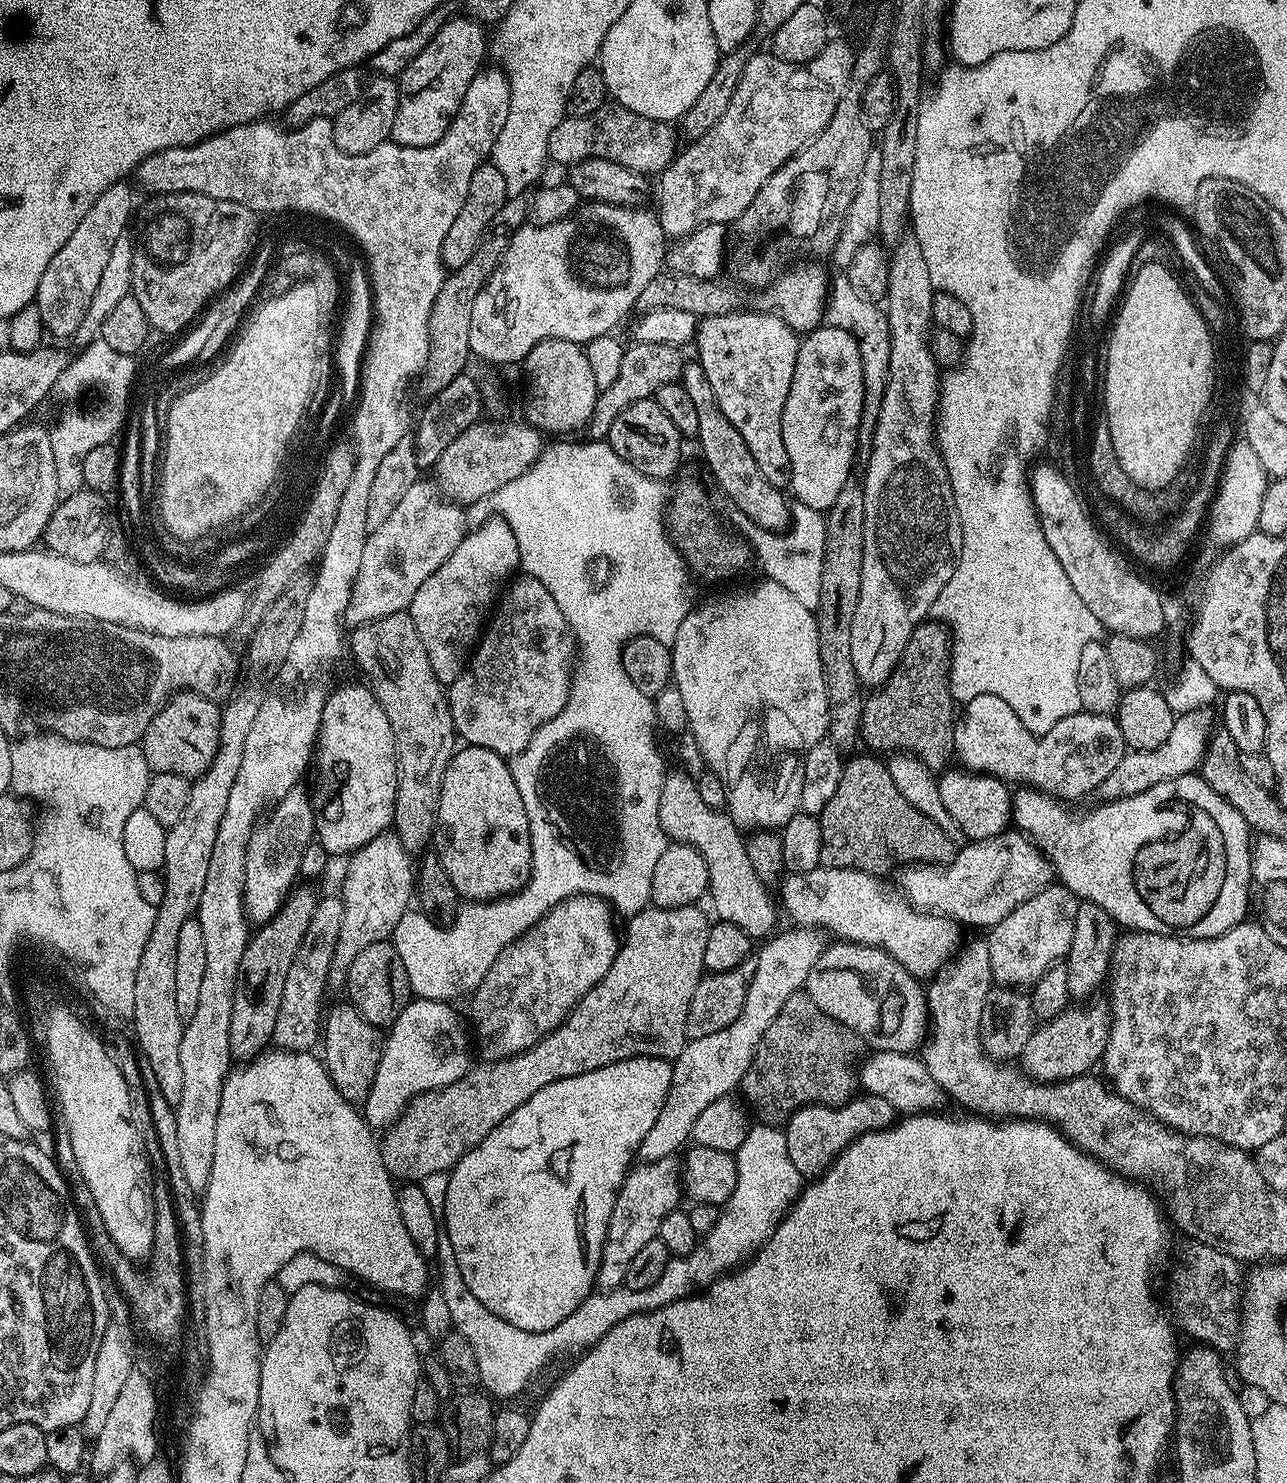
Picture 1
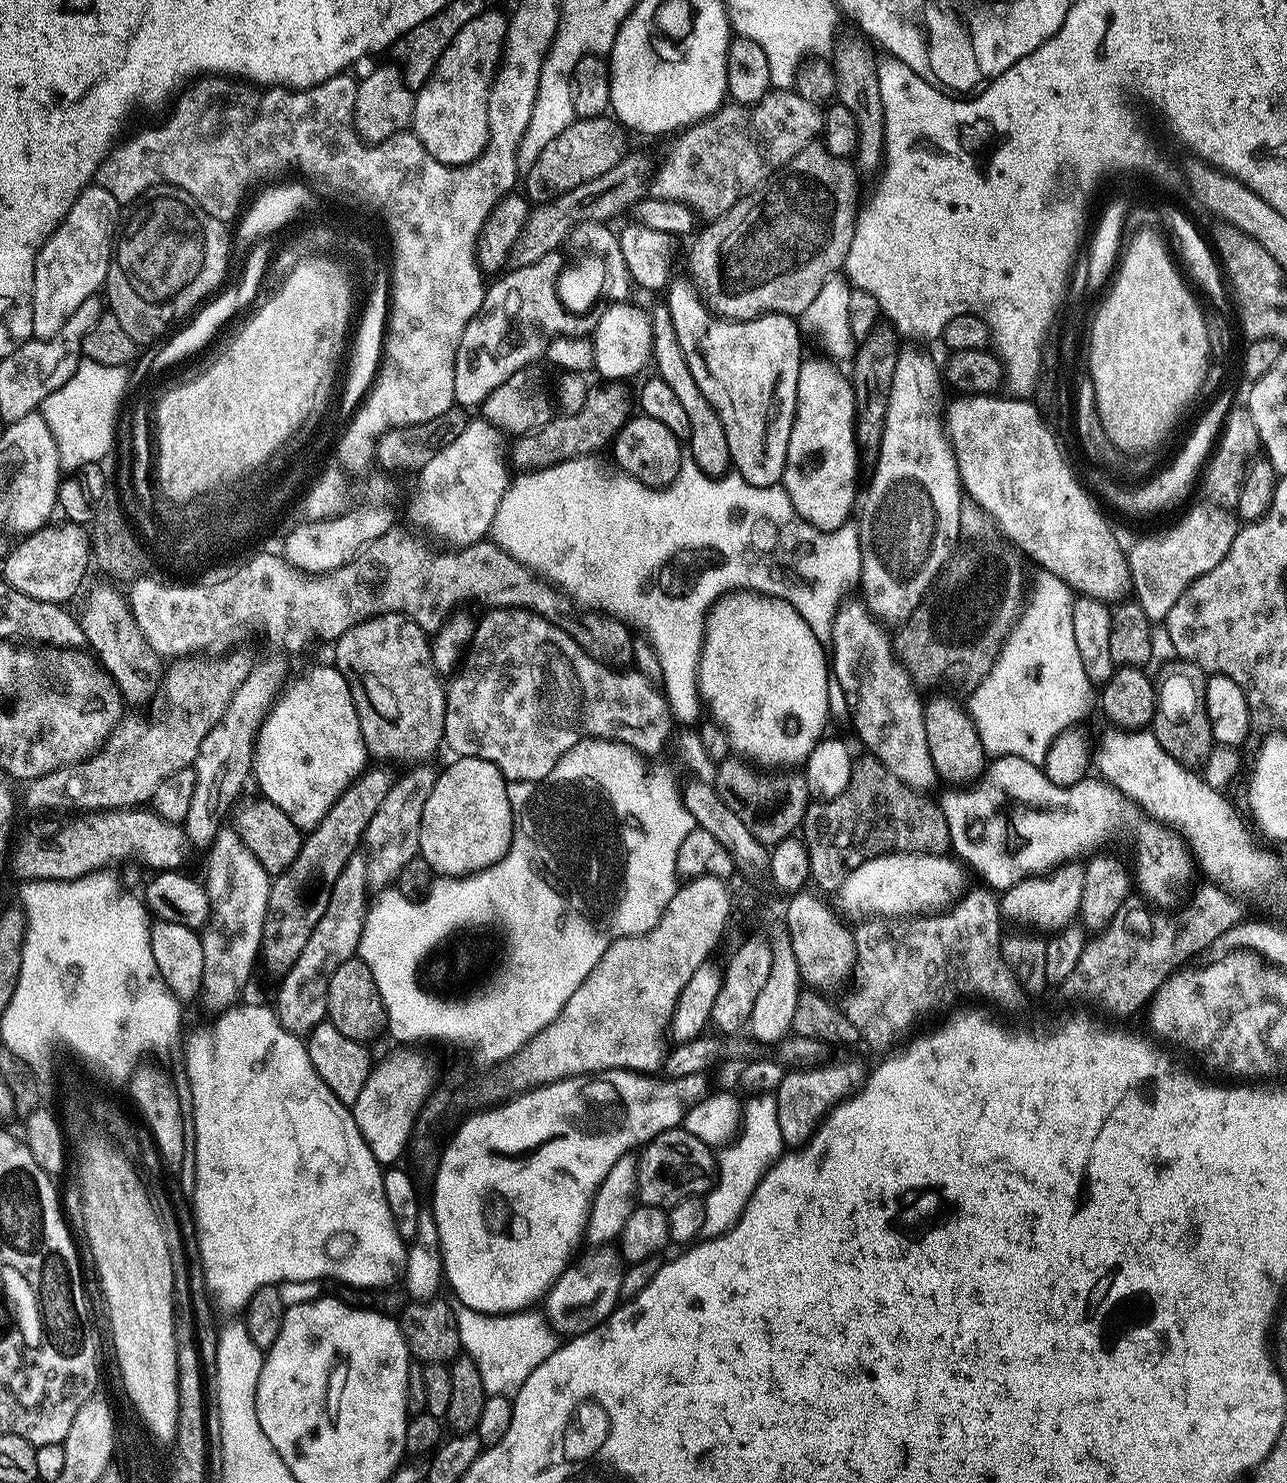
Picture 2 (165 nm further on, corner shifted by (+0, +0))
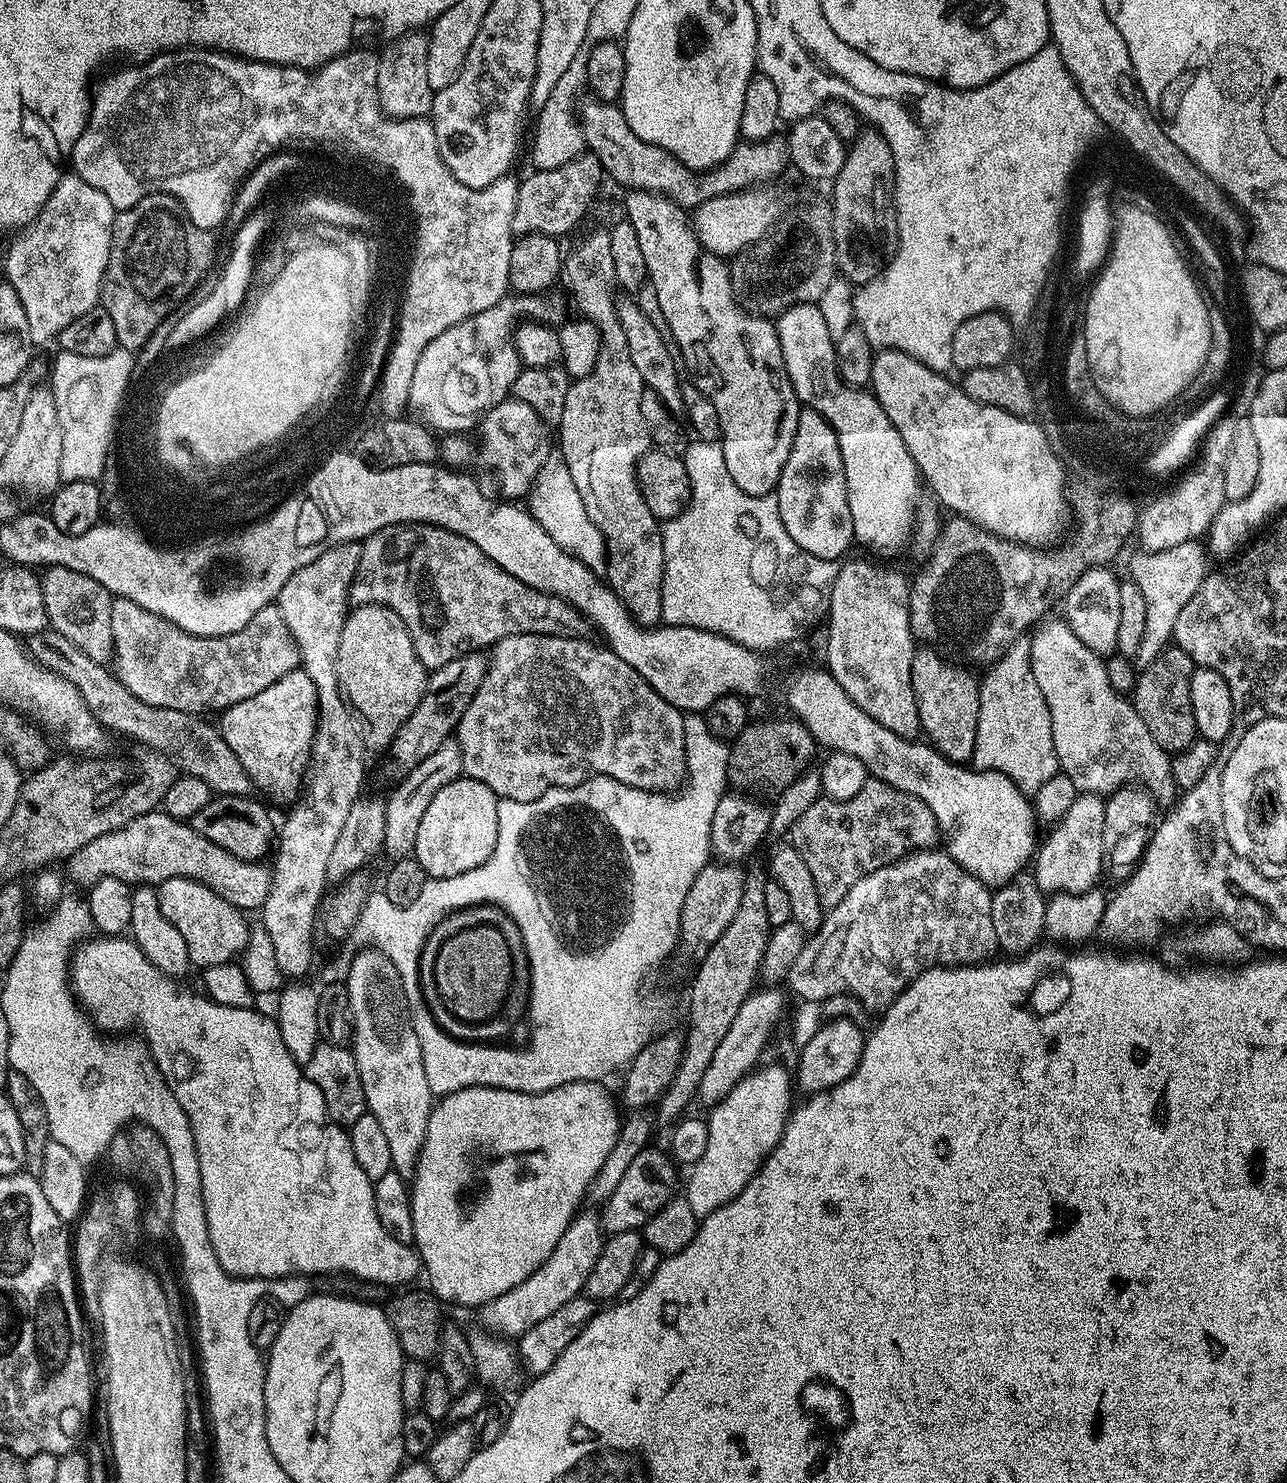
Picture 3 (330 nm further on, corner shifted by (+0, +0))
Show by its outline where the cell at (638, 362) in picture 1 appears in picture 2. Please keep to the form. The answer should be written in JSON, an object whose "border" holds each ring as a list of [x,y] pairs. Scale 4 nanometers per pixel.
{"border":[[[604,382],[601,388],[593,387],[589,391],[582,406],[577,413],[553,415],[546,426],[542,426],[536,432],[527,432],[519,437],[512,448],[512,462],[510,464],[516,470],[535,470],[537,468],[549,468],[555,464],[561,464],[567,460],[577,460],[579,456],[592,456],[599,448],[607,449],[616,438],[616,433],[621,426],[633,415],[634,396],[628,393],[627,383]]]}

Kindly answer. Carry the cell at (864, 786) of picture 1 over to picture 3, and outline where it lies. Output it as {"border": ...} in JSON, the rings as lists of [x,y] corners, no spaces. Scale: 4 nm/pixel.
{"border":[[[871,778],[866,782],[866,786],[862,786],[862,790],[858,790],[858,794],[854,794],[854,798],[816,800],[794,822],[790,833],[790,843],[798,850],[802,862],[806,862],[807,867],[820,864],[820,872],[824,872],[820,876],[812,876],[814,886],[817,887],[817,898],[824,910],[838,906],[838,902],[844,900],[850,886],[854,886],[854,882],[858,882],[866,874],[892,864],[895,860],[901,860],[907,852],[931,848],[937,843],[935,840],[938,840],[936,819],[924,802],[914,794],[906,794],[886,782]]]}

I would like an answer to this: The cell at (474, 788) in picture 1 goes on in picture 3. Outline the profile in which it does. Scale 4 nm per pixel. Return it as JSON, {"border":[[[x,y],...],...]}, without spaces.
{"border":[[[465,775],[434,794],[430,806],[426,806],[426,814],[422,814],[414,849],[414,858],[422,866],[425,877],[454,878],[454,874],[466,874],[466,870],[482,866],[494,854],[498,842],[497,799],[490,786]]]}

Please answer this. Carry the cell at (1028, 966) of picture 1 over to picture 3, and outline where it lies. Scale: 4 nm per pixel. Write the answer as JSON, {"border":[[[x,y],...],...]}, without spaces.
{"border":[[[1082,792],[1077,795],[1076,800],[1071,803],[1063,817],[1053,827],[1052,833],[1048,837],[1043,837],[1042,843],[1034,853],[1034,875],[1038,886],[1046,894],[1054,892],[1085,892],[1097,887],[1101,882],[1100,872],[1105,871],[1106,861],[1104,858],[1104,839],[1102,830],[1106,830],[1106,806],[1105,797],[1095,792]]]}

